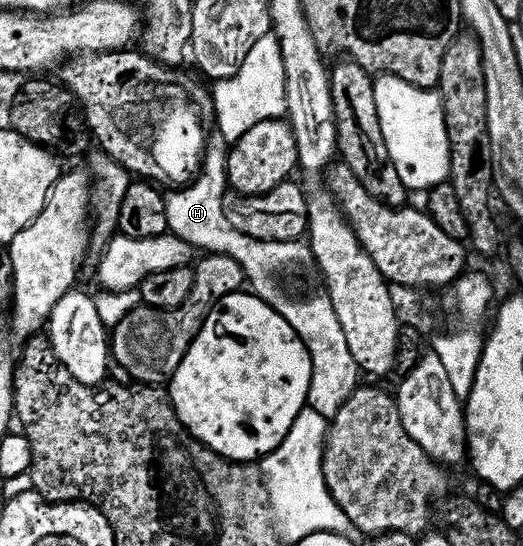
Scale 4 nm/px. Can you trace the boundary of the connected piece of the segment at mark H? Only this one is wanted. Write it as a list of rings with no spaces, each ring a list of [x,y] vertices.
[[[214,129],[209,132],[205,140],[201,168],[194,181],[165,196],[168,228],[193,248],[200,247],[206,253],[228,254],[231,259],[238,261],[239,267],[244,271],[245,280],[250,281],[251,294],[269,303],[282,317],[286,317],[286,321],[290,321],[294,333],[298,333],[312,358],[307,406],[318,409],[324,419],[331,420],[332,416],[338,413],[342,401],[346,401],[346,397],[350,397],[350,393],[354,393],[354,389],[361,382],[360,366],[356,364],[354,357],[350,357],[350,349],[346,346],[346,333],[342,333],[342,325],[334,313],[327,293],[299,299],[298,296],[291,295],[280,280],[280,275],[284,275],[286,282],[292,283],[295,279],[308,279],[317,274],[312,250],[307,242],[262,241],[239,233],[238,229],[234,229],[230,221],[227,221],[223,199],[228,189],[226,159],[229,148],[229,142],[222,137],[220,131]]]

